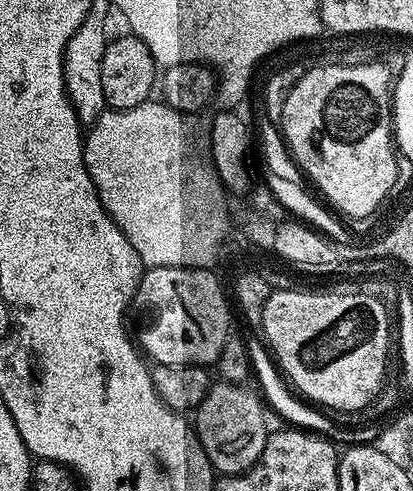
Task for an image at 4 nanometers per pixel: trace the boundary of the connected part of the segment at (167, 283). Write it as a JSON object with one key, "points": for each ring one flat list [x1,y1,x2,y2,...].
{"points":[[203,266,148,267,144,271,137,296,140,301,143,299,147,303,151,321,137,340,142,351,155,364,211,366,218,361,221,350,232,335,231,308,227,305,228,293,227,296,223,293,218,278,207,271,211,270]]}

